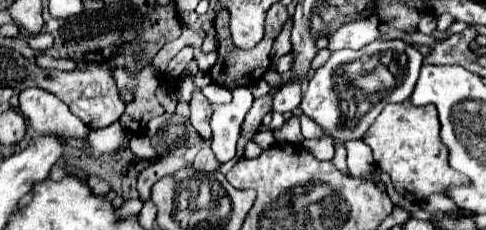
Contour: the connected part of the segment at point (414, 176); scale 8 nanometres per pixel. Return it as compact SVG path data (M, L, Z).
M411 101L385 105L363 141L371 147L377 167L389 173L395 191L409 201L419 203L433 193L445 193L449 187L469 183L459 171L449 167L449 149L441 143L437 109L433 105L417 107Z

